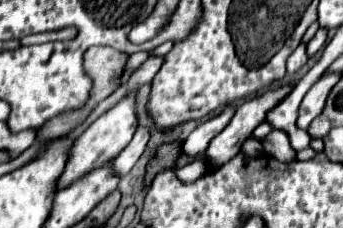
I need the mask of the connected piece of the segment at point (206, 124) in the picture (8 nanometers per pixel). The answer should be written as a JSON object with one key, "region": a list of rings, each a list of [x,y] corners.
{"region":[[[227,105],[219,115],[203,121],[203,123],[185,139],[185,143],[183,143],[183,153],[195,157],[195,155],[199,155],[199,151],[205,151],[205,149],[209,147],[211,139],[213,139],[215,135],[219,135],[219,133],[227,127],[227,123],[231,121],[235,109],[237,109],[237,107]]]}

